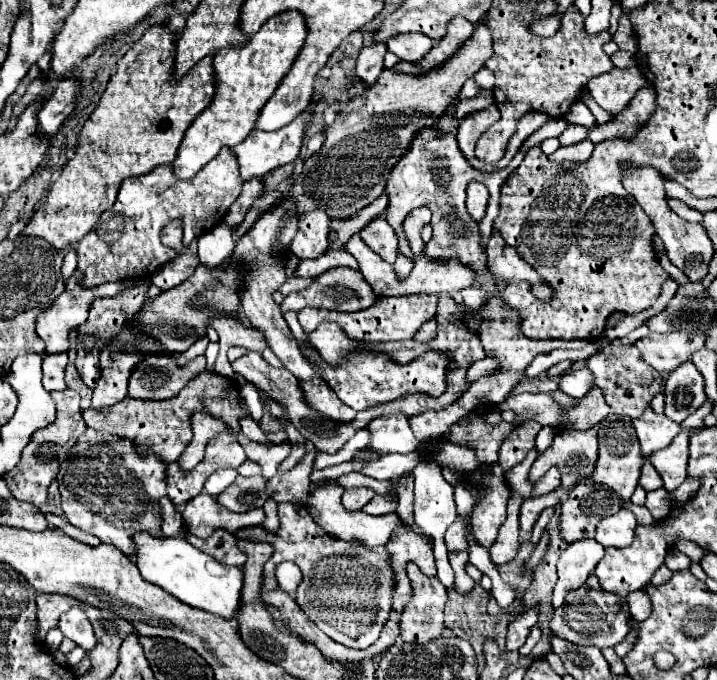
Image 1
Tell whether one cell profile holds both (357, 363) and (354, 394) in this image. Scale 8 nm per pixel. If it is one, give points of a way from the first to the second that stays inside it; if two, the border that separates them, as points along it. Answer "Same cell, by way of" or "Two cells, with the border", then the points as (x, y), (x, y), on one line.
Same cell, by way of (361, 379)

